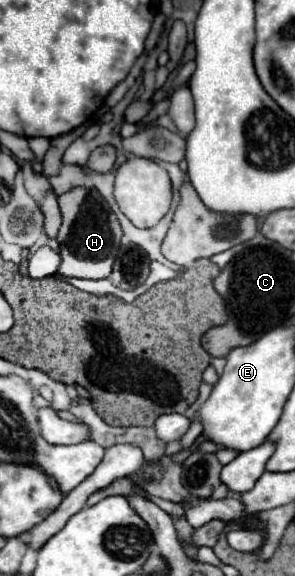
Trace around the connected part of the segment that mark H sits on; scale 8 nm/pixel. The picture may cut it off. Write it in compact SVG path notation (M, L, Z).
M74 187L58 197L62 209L62 227L58 233L60 243L60 269L58 275L62 277L80 277L80 279L106 279L112 273L114 257L120 249L122 229L118 219L114 217L112 209L100 197L96 189Z

